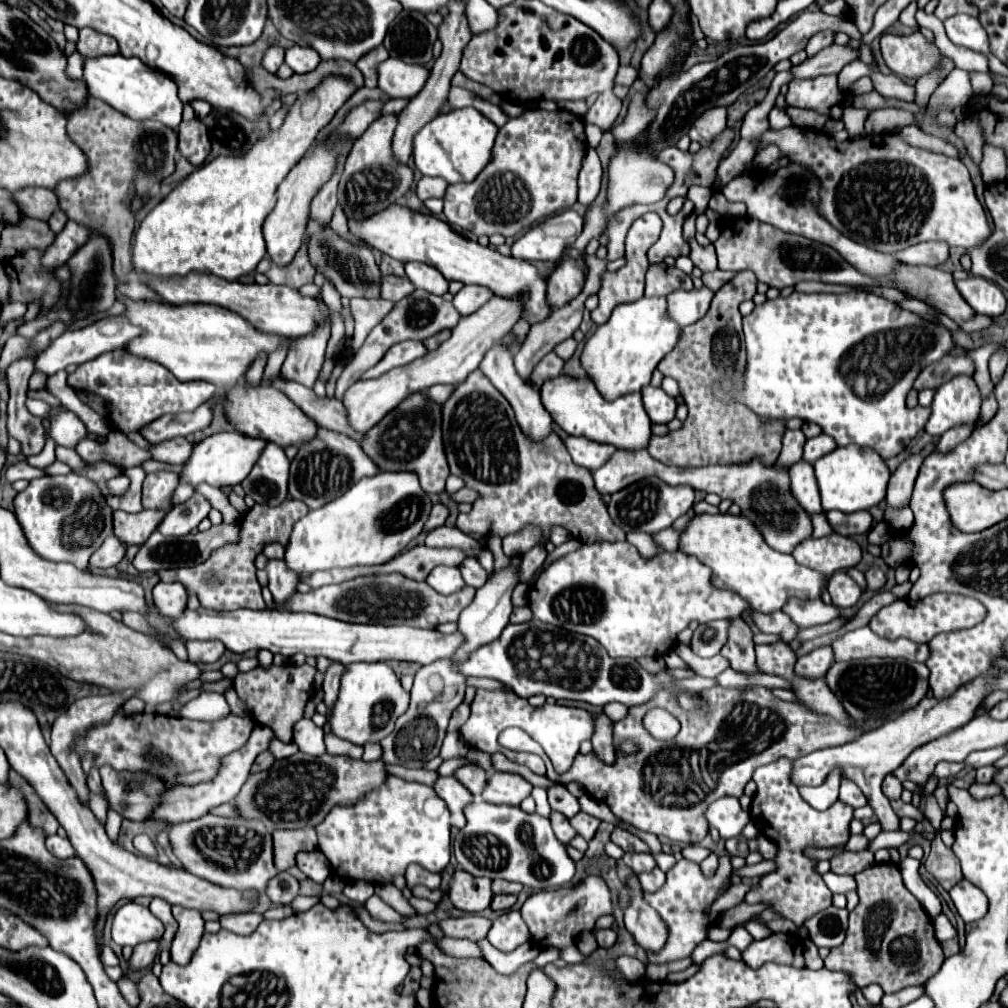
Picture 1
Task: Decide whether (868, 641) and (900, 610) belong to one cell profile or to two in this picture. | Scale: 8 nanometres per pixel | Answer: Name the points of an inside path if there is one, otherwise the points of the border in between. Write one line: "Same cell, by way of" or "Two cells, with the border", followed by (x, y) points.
Two cells, with the border (868, 626), (879, 637), (889, 641), (905, 638), (910, 639), (913, 643), (929, 644)

